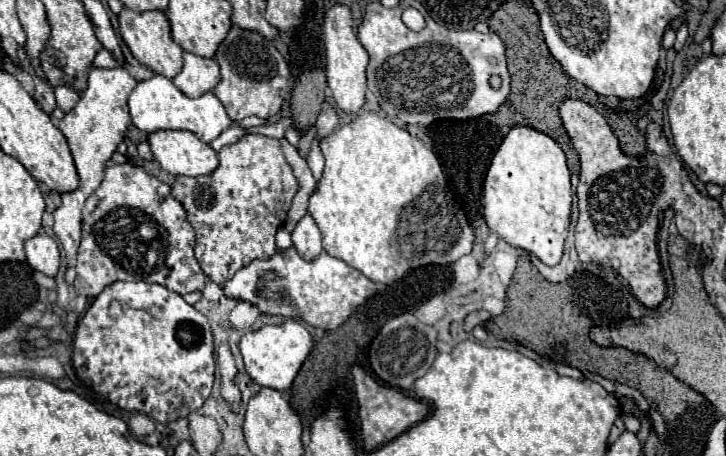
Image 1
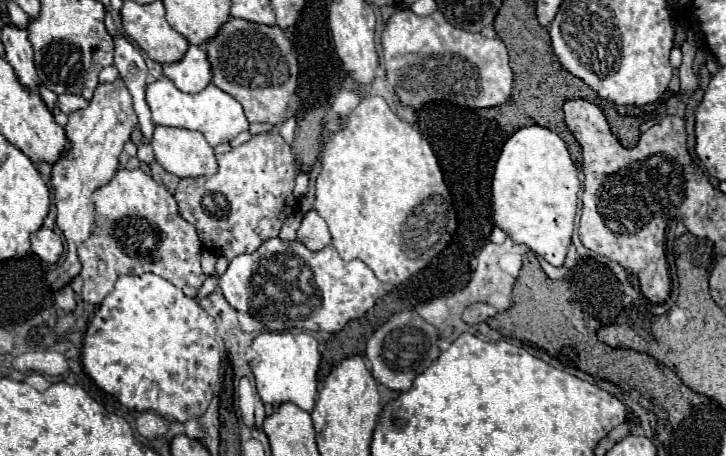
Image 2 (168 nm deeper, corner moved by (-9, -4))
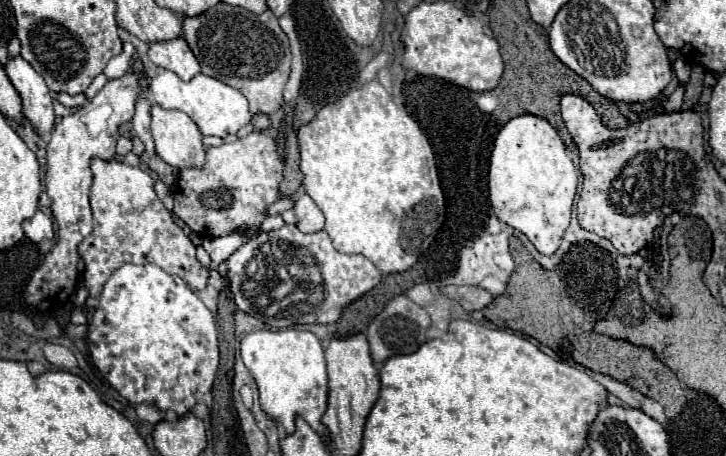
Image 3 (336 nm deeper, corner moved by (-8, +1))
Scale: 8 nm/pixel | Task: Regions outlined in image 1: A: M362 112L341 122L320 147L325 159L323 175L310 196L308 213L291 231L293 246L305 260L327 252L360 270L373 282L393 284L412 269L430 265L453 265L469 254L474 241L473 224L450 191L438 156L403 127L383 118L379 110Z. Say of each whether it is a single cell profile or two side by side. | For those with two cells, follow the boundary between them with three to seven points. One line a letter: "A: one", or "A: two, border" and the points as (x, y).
A: two, border (309, 213), (320, 231), (323, 250)

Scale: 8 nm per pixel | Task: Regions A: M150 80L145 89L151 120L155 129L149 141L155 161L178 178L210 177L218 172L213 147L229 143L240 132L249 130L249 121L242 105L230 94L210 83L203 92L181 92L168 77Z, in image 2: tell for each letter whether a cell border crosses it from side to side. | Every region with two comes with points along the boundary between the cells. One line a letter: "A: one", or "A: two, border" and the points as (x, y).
A: two, border (155, 126), (165, 125), (198, 130), (212, 147)

